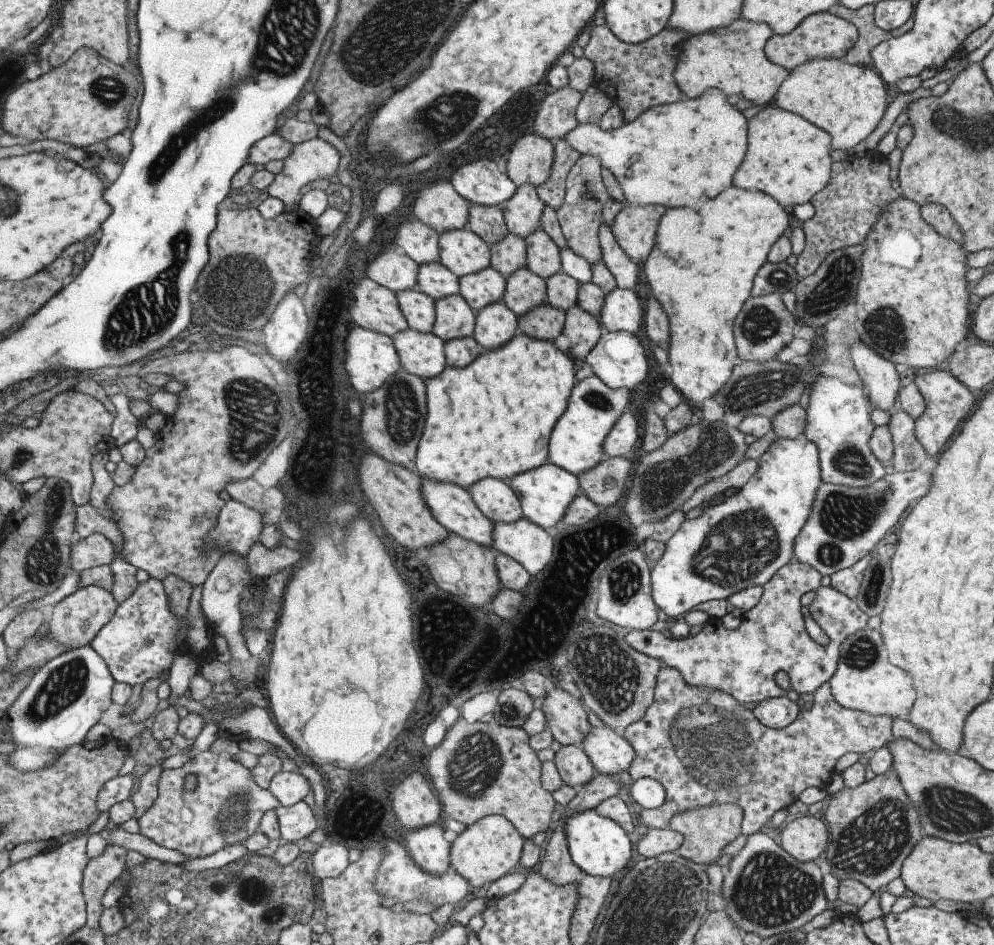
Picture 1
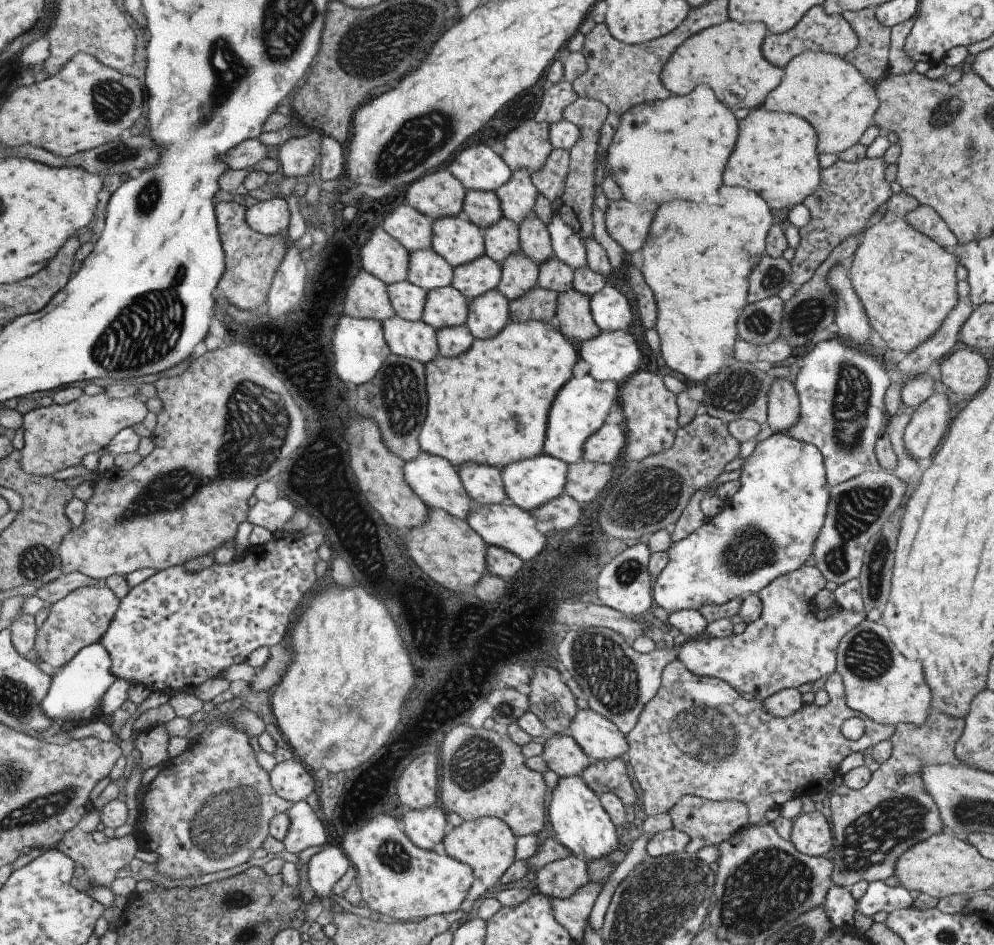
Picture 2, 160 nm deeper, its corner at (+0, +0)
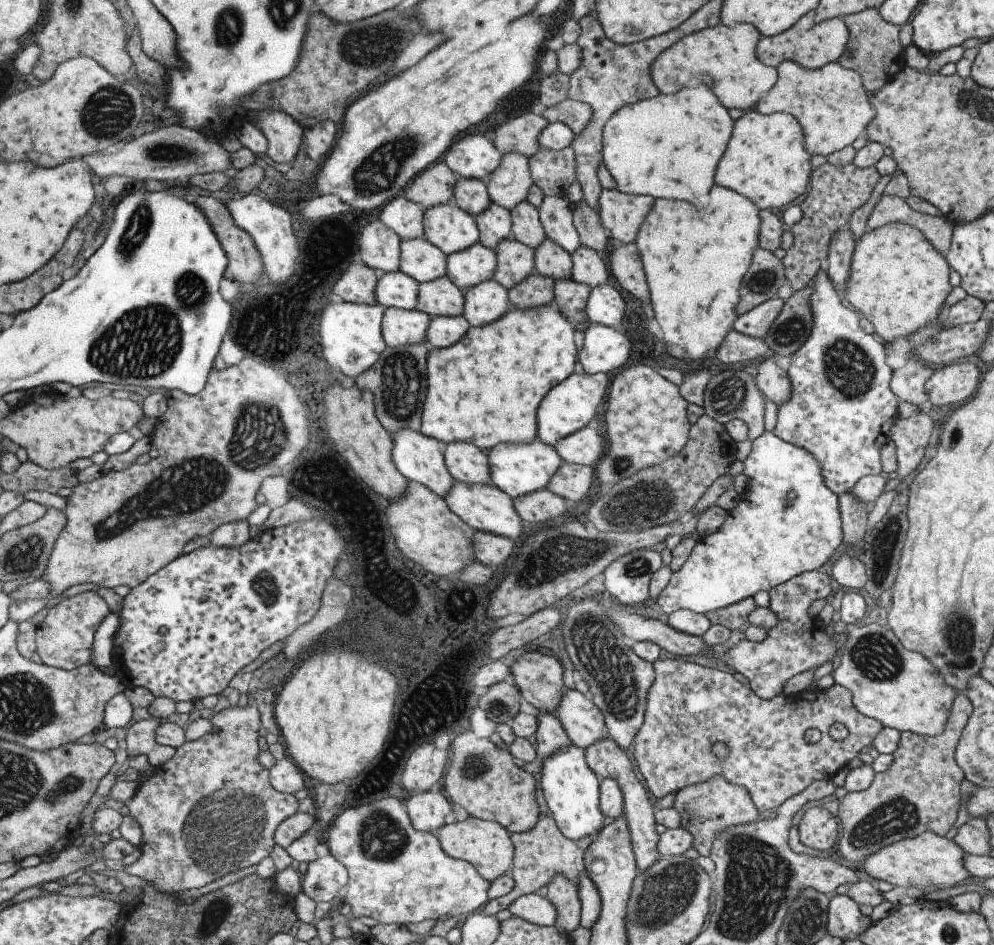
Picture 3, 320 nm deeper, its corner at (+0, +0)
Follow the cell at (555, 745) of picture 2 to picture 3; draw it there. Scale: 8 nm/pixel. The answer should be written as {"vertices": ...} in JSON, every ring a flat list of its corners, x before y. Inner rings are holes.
{"vertices":[[539,711,535,716,534,736,537,760,542,761,542,758,547,758,557,749,571,744,554,713]]}

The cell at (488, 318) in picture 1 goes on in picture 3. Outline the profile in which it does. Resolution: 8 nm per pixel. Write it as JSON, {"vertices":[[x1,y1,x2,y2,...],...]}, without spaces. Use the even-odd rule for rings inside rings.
{"vertices":[[492,278,463,291,462,314,471,327,489,323,511,306,508,292]]}

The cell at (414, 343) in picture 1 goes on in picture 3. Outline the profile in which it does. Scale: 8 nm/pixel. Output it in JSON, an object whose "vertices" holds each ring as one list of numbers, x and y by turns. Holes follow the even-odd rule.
{"vertices":[[384,307,380,331,387,347,425,342,425,331,430,316,423,311]]}

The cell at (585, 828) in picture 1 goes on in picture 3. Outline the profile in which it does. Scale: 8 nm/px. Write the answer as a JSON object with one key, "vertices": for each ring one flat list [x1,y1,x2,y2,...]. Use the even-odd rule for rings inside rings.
{"vertices":[[570,745,557,749,553,754,547,758,542,758,541,772,539,776,539,786,541,786,541,794,545,800,545,806,549,810,549,814,556,822,556,827,561,831,565,838,577,840,585,835,596,835,598,830,603,826,603,815,598,807,598,783,599,778,587,766,584,757,584,750,581,747]]}

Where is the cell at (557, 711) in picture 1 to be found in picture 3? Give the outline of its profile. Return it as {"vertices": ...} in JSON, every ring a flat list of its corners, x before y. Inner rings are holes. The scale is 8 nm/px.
{"vertices":[[523,651,509,672,523,700,541,712,553,713,564,693,562,668,555,656]]}

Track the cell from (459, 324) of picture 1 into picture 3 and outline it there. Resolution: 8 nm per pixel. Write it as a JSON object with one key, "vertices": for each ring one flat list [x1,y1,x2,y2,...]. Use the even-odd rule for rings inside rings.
{"vertices":[[446,275,418,284,414,309,431,317,456,317,462,314,463,292]]}

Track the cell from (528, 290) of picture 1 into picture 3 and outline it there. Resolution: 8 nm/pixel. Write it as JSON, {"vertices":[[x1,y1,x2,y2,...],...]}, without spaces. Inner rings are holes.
{"vertices":[[512,236,500,240,493,251,496,265,492,279,505,290,534,271,534,250]]}

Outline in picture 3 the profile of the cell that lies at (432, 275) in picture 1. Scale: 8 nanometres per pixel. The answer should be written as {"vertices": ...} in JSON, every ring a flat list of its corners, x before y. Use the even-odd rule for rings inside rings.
{"vertices":[[424,237,400,239,398,269,419,283,446,274,446,256]]}

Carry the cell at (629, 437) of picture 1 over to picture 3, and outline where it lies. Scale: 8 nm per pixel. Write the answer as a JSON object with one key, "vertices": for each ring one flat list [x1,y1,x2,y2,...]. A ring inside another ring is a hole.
{"vertices":[[584,426,554,442,553,448,563,463,593,466,606,449,603,436]]}

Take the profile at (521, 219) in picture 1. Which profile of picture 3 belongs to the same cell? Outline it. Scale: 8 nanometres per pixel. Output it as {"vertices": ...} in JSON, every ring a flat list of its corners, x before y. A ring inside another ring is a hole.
{"vertices":[[516,152,501,155,498,167,485,178,491,201,508,211,526,198,532,180,528,169,528,157]]}

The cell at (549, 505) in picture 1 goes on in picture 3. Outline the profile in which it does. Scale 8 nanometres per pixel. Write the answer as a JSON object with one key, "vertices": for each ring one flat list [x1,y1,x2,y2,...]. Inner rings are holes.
{"vertices":[[537,437,528,443,499,443,486,452,490,484,511,498,546,488,549,477,563,463,555,449]]}

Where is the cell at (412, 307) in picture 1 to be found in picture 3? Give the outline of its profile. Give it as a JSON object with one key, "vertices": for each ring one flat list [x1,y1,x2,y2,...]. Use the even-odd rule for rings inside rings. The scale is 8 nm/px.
{"vertices":[[399,269,378,274,374,300,382,307,411,310,414,308,418,282]]}

